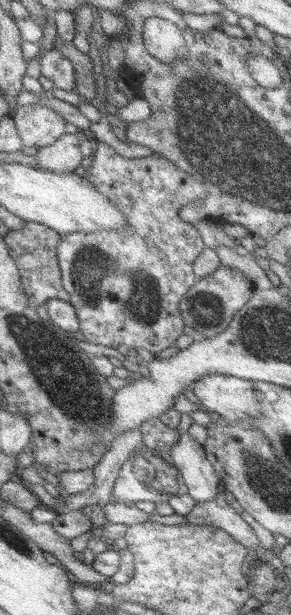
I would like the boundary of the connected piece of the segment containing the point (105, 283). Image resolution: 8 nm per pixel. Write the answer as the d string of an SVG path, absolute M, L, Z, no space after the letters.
M100 142L83 164L79 176L88 180L96 193L106 197L127 223L122 231L61 235L56 246L61 286L67 293L67 302L74 308L82 341L112 349L122 345L130 351L140 347L152 354L166 347L172 348L174 341L182 335L182 329L187 326L179 310L179 300L190 294L190 287L197 281L192 275L192 263L204 248L194 225L182 221L178 211L186 203L200 199L204 188L158 154L125 159L112 147Z

